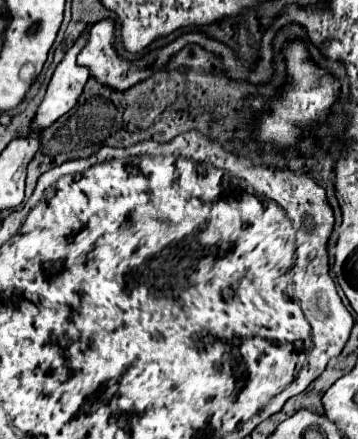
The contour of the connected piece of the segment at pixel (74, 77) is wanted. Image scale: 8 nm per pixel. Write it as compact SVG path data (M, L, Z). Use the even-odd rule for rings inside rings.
M84 31L84 35L76 41L76 45L66 51L64 59L56 67L56 71L48 83L44 101L40 103L36 115L30 123L32 129L40 131L40 129L50 127L56 119L66 115L76 105L76 101L82 93L82 87L88 81L88 69L76 65L76 55L84 47L86 39L88 39L88 31Z

